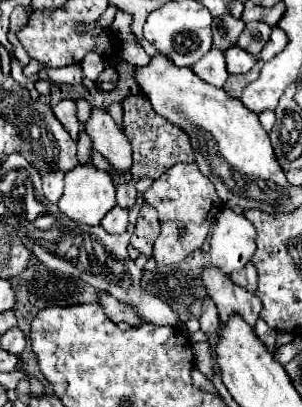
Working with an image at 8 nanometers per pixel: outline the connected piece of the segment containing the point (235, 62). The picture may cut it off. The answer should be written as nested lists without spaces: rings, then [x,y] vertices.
[[[231,46],[229,50],[225,50],[225,58],[227,58],[227,70],[231,74],[245,74],[249,72],[255,62],[257,62],[257,56],[239,48],[239,46]]]

